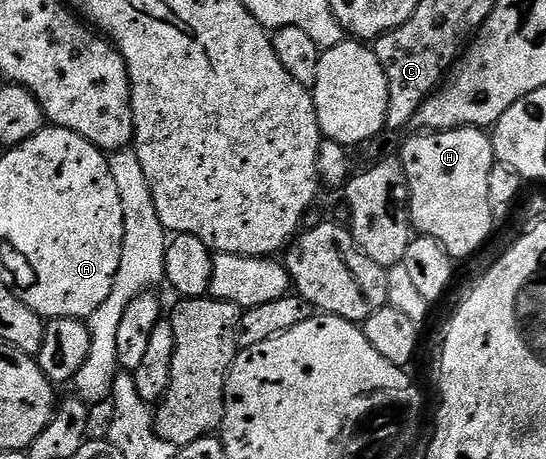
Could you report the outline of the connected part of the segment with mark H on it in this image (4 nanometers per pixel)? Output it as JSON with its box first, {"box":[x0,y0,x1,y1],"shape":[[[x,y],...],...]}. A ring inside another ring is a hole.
{"box":[399,127,495,257],"shape":[[[481,127],[445,129],[441,133],[421,131],[418,137],[409,137],[399,152],[399,160],[409,180],[409,217],[413,228],[422,237],[430,237],[445,248],[450,257],[469,257],[493,233],[495,222],[487,186],[494,163],[493,143],[490,134]]]}

